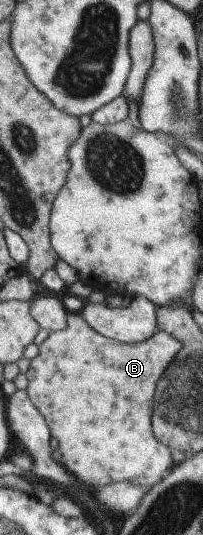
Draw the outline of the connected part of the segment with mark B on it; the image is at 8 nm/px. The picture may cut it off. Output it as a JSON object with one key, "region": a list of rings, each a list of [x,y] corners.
{"region":[[[81,311],[68,312],[67,329],[63,329],[63,331],[51,331],[47,339],[39,346],[40,352],[36,358],[32,359],[31,370],[26,374],[29,379],[28,395],[33,401],[33,404],[41,411],[43,417],[45,417],[52,437],[59,441],[58,450],[61,453],[59,463],[63,463],[83,485],[95,489],[107,487],[110,483],[131,481],[132,483],[137,483],[137,485],[143,485],[146,489],[151,489],[174,469],[175,465],[173,464],[171,448],[161,443],[158,437],[155,437],[155,433],[153,433],[153,399],[155,399],[155,393],[157,393],[155,389],[157,389],[159,379],[163,378],[163,373],[167,371],[167,367],[170,367],[171,363],[174,363],[177,353],[181,351],[181,346],[181,343],[175,337],[171,337],[165,331],[158,331],[158,333],[155,333],[154,338],[137,344],[120,343],[119,341],[108,339],[87,323]]]}

